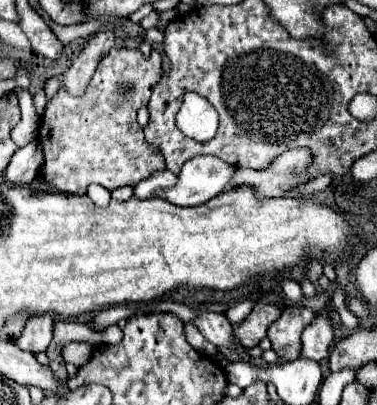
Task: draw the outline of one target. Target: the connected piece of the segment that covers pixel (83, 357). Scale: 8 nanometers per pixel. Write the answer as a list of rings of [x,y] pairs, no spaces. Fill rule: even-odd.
[[[66,343],[64,347],[62,347],[62,357],[64,357],[64,361],[66,363],[72,363],[72,365],[76,365],[76,367],[80,367],[80,365],[84,365],[88,359],[90,359],[90,355],[92,355],[92,347],[88,345],[88,343]]]

